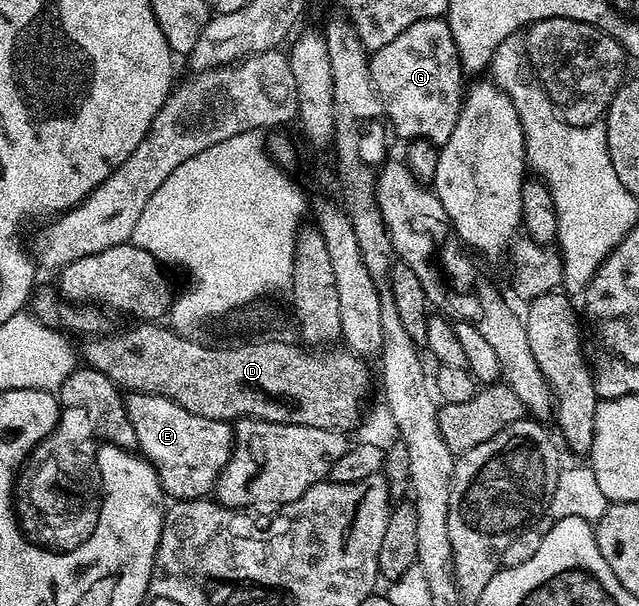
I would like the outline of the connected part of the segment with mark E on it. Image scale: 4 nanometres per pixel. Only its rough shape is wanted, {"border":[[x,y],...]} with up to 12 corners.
{"border":[[127,396],[138,451],[173,500],[213,494],[231,422]]}

